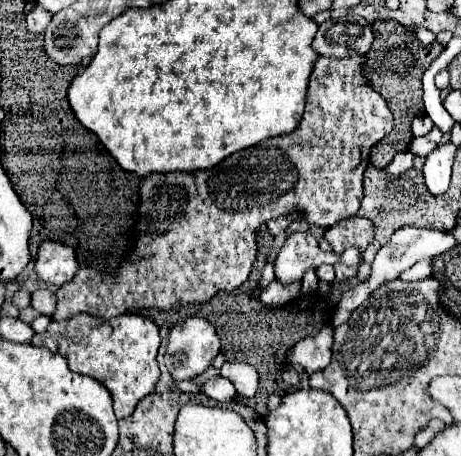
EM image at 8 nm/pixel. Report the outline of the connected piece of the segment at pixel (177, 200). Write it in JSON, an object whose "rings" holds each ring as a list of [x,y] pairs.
{"rings":[[[319,58],[307,90],[307,106],[301,124],[283,136],[263,140],[251,148],[231,154],[217,166],[197,172],[149,174],[139,184],[139,212],[131,254],[115,270],[99,272],[81,262],[73,280],[57,290],[55,322],[63,322],[79,312],[99,318],[115,318],[129,308],[175,310],[187,304],[207,302],[219,290],[239,288],[257,258],[259,228],[279,216],[299,214],[307,224],[331,228],[357,214],[363,198],[363,172],[369,164],[373,144],[383,140],[393,128],[393,114],[387,102],[371,86],[365,74],[365,58]]]}

